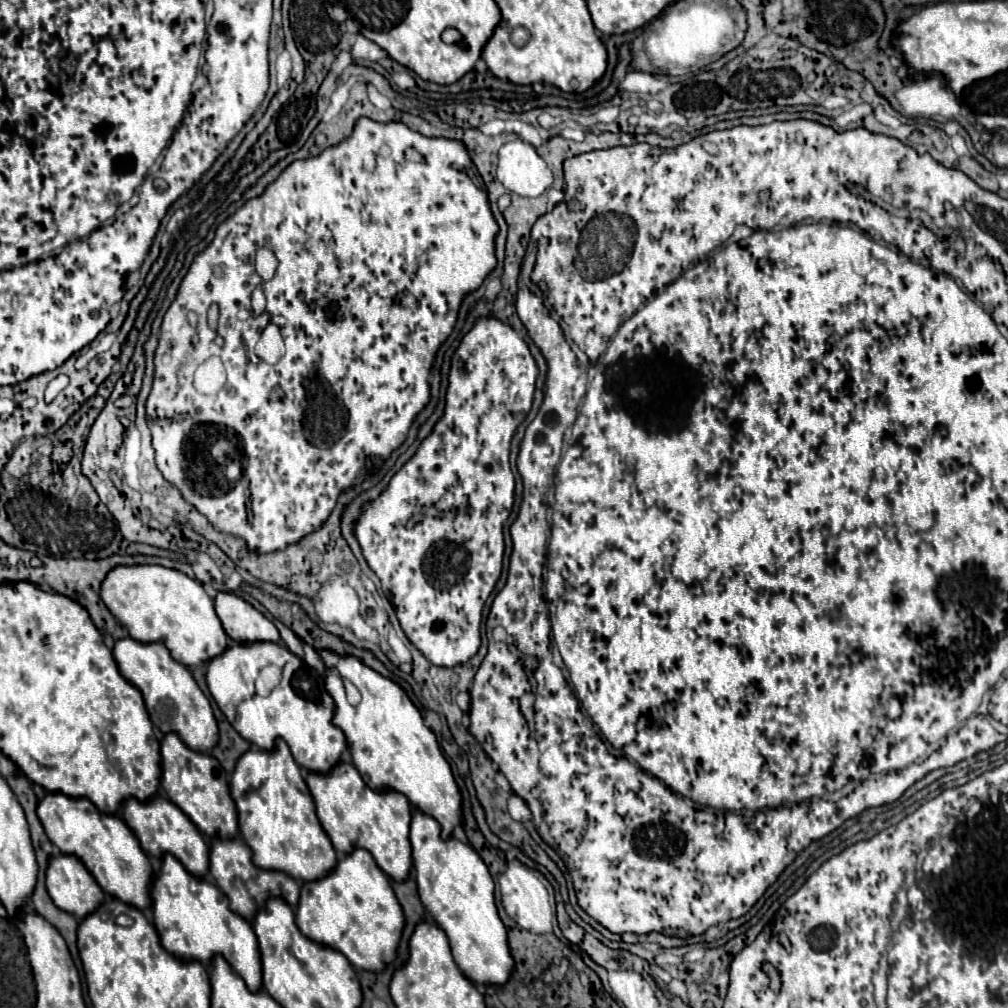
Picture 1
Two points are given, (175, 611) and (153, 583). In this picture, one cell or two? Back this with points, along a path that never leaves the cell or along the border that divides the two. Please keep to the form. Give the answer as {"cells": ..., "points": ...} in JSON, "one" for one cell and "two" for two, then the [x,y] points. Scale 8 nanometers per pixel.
{"cells":"one","points":[[156,602]]}

